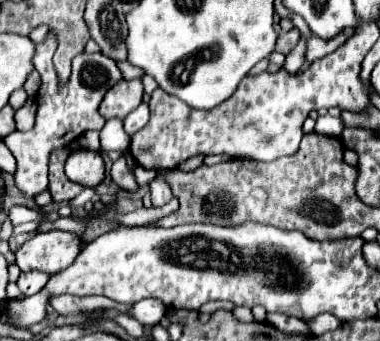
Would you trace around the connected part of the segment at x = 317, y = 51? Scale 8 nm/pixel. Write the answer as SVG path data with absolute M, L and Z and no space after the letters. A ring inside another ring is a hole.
M339 35L339 37L335 37L333 41L323 41L323 39L311 37L309 43L307 43L307 55L305 55L307 63L311 63L311 61L323 57L323 55L333 53L333 51L335 51L337 47L341 47L345 41L347 41L347 35Z

